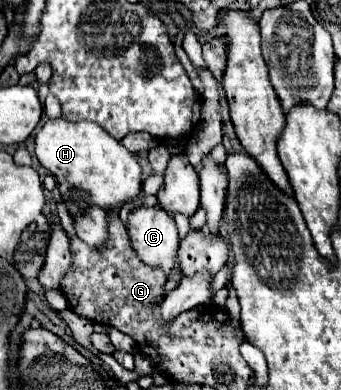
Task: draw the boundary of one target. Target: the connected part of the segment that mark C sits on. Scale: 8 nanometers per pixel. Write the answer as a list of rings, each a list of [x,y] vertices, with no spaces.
[[[160,206],[138,208],[136,212],[130,212],[128,234],[130,234],[132,248],[136,250],[136,254],[140,256],[142,262],[146,262],[148,266],[162,268],[168,278],[174,278],[176,284],[180,284],[182,276],[176,272],[176,254],[178,254],[180,240],[178,240],[178,232],[176,232],[176,224],[174,224],[172,216],[168,216]]]

